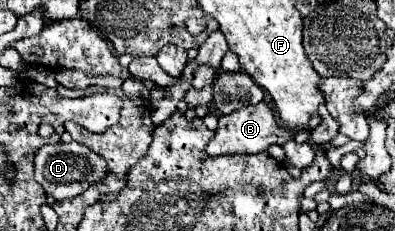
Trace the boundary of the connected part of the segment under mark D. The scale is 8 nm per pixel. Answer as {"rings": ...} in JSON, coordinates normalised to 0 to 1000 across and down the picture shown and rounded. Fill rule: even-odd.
{"rings":[[[147,615],[147,623],[127,623],[127,632],[106,632],[91,658],[91,779],[96,797],[111,814],[116,848],[132,848],[142,866],[182,866],[197,840],[208,840],[223,805],[263,779],[273,762],[273,727],[268,701],[258,693],[258,675],[248,675],[243,658],[233,658],[228,641],[218,641],[203,615]]]}

